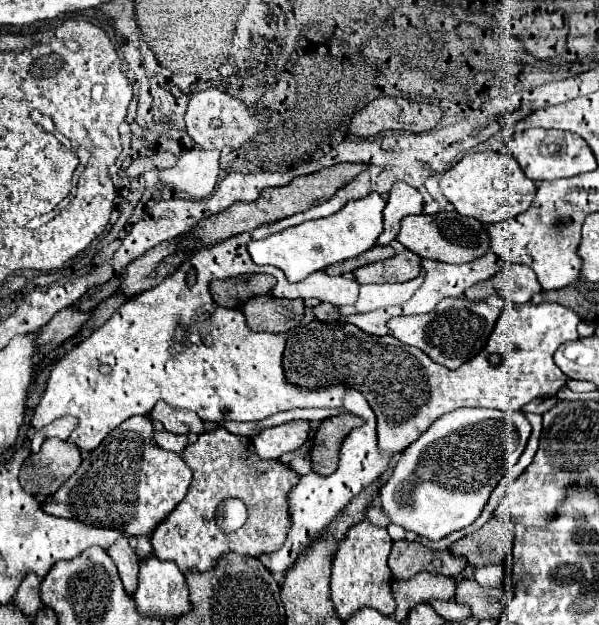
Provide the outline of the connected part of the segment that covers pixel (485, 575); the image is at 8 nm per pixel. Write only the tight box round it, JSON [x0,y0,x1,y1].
[475,566,504,588]

